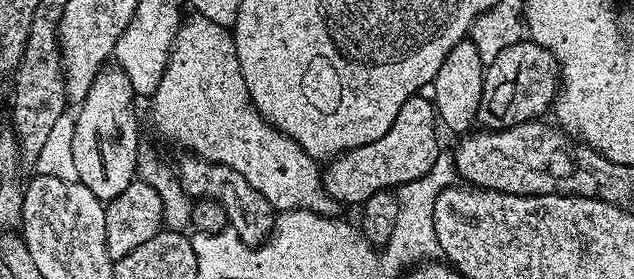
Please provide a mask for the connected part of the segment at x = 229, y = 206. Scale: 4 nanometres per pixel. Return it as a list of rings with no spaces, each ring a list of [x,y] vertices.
[[[192,154],[185,156],[179,166],[177,165],[175,172],[181,182],[181,189],[191,198],[209,197],[219,202],[229,219],[228,227],[235,234],[239,234],[239,238],[243,238],[245,244],[256,246],[263,243],[273,231],[275,209],[271,202],[267,202],[267,198],[263,198],[263,194],[259,194],[255,186],[247,183],[247,178],[243,178],[243,174],[239,174],[231,167],[211,163]]]

